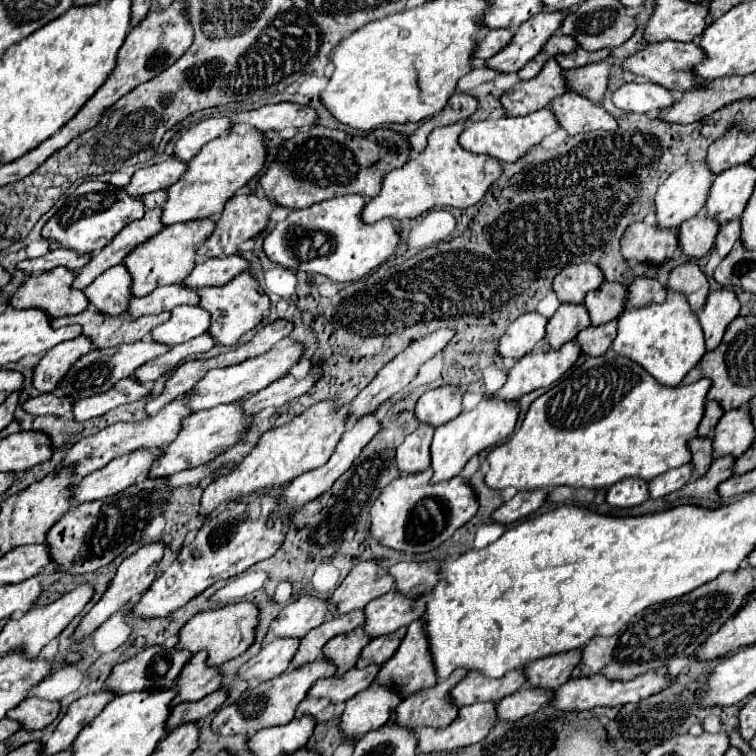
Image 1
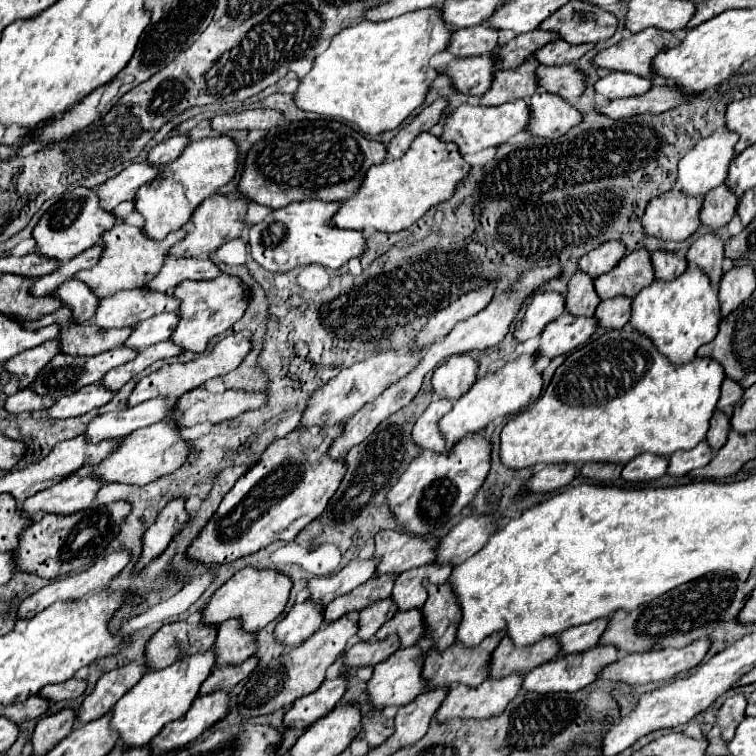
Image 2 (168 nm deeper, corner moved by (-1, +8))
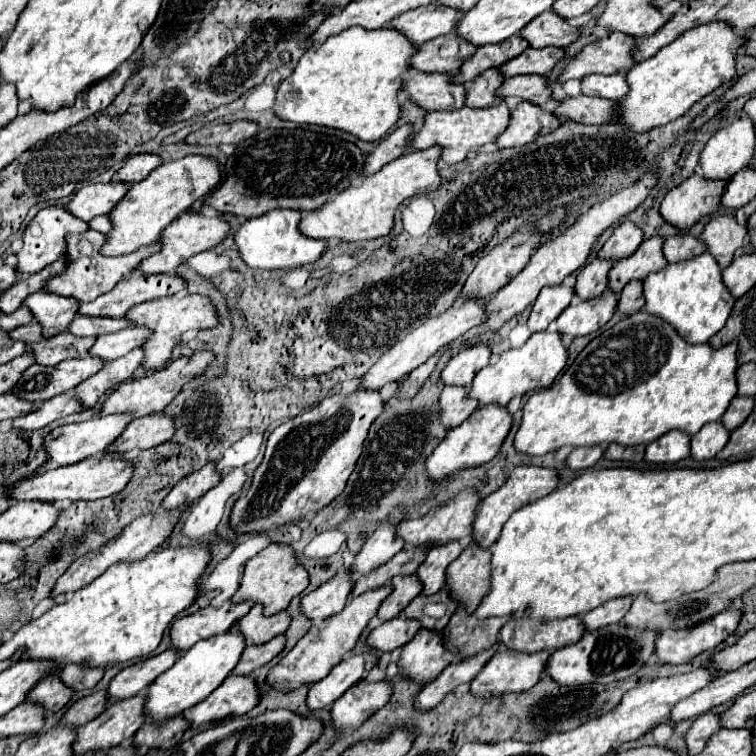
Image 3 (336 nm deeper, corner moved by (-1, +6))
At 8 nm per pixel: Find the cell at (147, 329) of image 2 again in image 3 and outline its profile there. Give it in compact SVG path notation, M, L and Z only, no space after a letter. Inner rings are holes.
M127 327L123 331L111 333L111 335L101 335L99 339L95 339L93 347L89 349L91 357L99 357L99 359L119 359L123 355L127 355L131 349L139 347L139 343L143 343L143 339L147 339L147 331L139 331L139 327Z

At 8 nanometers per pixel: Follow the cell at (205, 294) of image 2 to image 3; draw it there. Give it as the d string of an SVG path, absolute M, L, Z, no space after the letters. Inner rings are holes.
M173 295L173 297L163 297L163 299L139 303L137 307L131 307L131 311L127 311L125 319L129 319L133 325L139 325L139 327L145 327L151 331L149 339L141 345L141 349L145 353L145 357L141 361L143 371L159 369L161 363L171 357L173 347L181 343L183 333L209 329L209 327L217 325L215 309L213 309L211 301L203 295Z

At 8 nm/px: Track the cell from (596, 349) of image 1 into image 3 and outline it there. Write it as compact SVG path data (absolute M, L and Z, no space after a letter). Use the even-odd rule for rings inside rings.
M631 281L631 283L627 283L623 287L623 291L621 291L617 311L621 311L623 315L631 315L631 313L639 311L643 305L645 305L643 281Z

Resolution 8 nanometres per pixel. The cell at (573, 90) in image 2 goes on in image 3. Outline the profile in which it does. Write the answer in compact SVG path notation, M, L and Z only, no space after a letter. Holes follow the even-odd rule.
M519 75L519 77L505 79L497 91L497 97L503 101L509 97L517 97L517 99L529 101L533 105L545 105L545 101L551 99L551 91L543 77Z

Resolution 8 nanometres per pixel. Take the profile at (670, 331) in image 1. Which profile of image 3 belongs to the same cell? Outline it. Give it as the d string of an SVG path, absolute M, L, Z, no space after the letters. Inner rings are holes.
M707 251L679 263L669 263L661 271L647 275L643 285L647 311L667 319L689 343L707 343L725 325L735 303L723 283L719 263Z

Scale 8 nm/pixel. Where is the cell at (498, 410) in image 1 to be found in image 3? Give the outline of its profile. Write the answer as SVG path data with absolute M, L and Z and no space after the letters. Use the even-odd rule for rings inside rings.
M539 331L533 333L527 343L519 349L507 349L499 357L495 357L493 363L489 363L485 369L481 369L471 385L471 397L479 399L479 405L487 403L499 403L507 405L515 395L529 393L531 389L543 389L553 383L553 379L559 375L559 371L567 365L569 353L567 347L563 345L561 333L549 333L549 331Z

